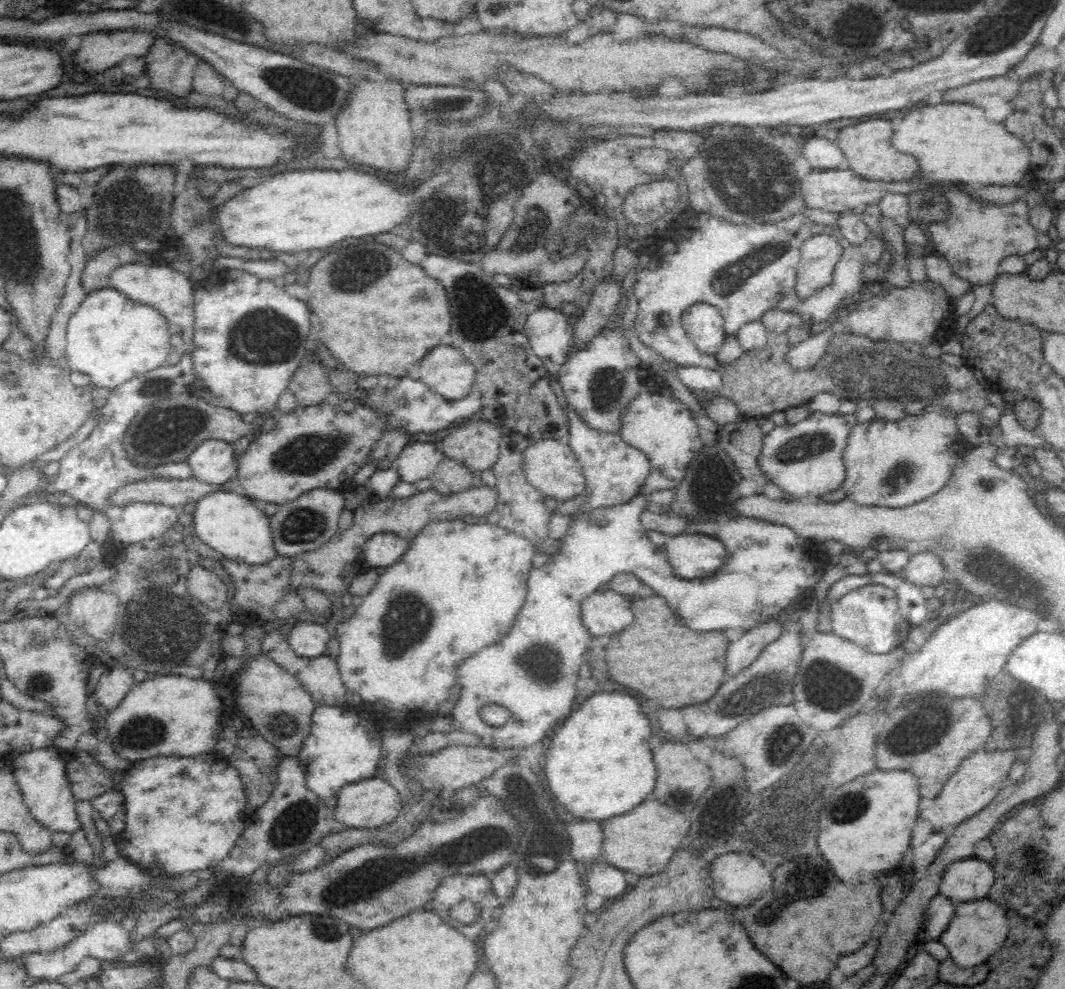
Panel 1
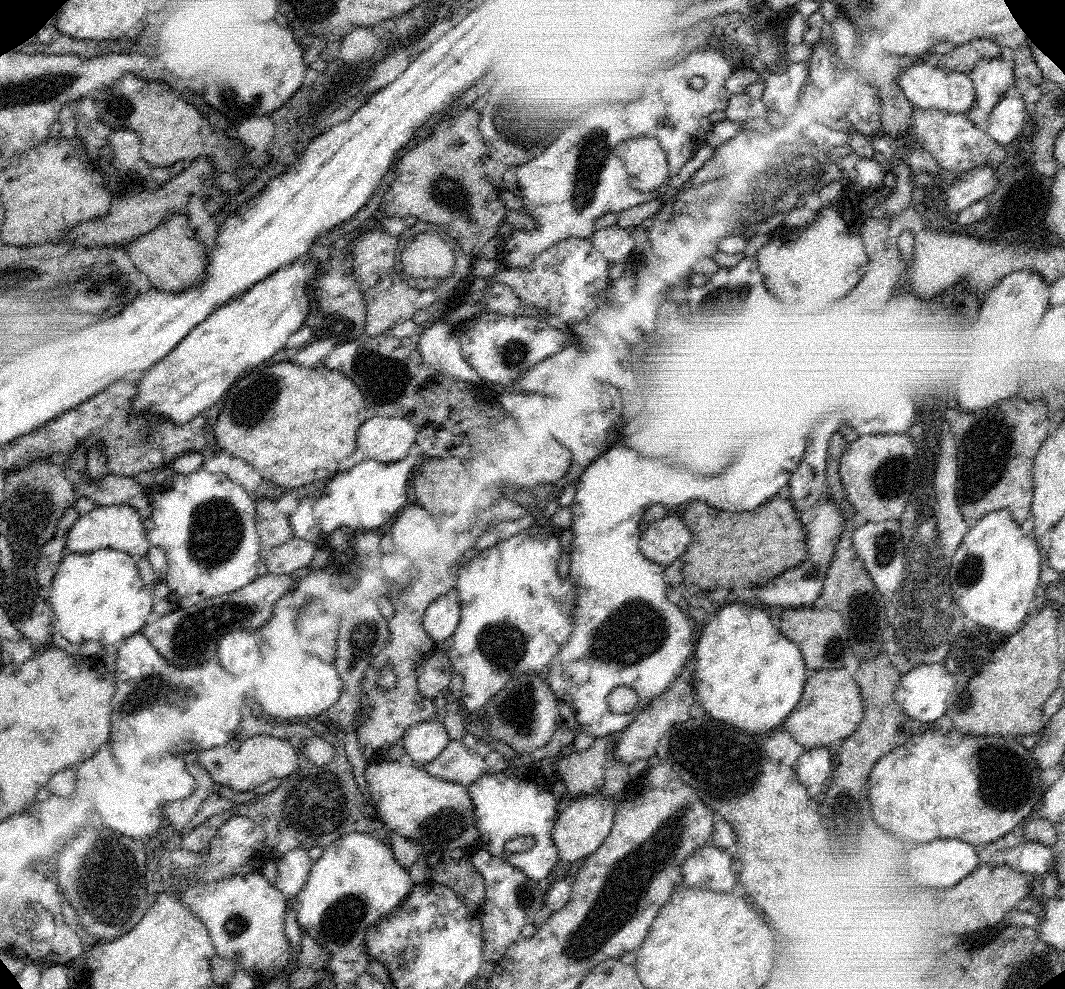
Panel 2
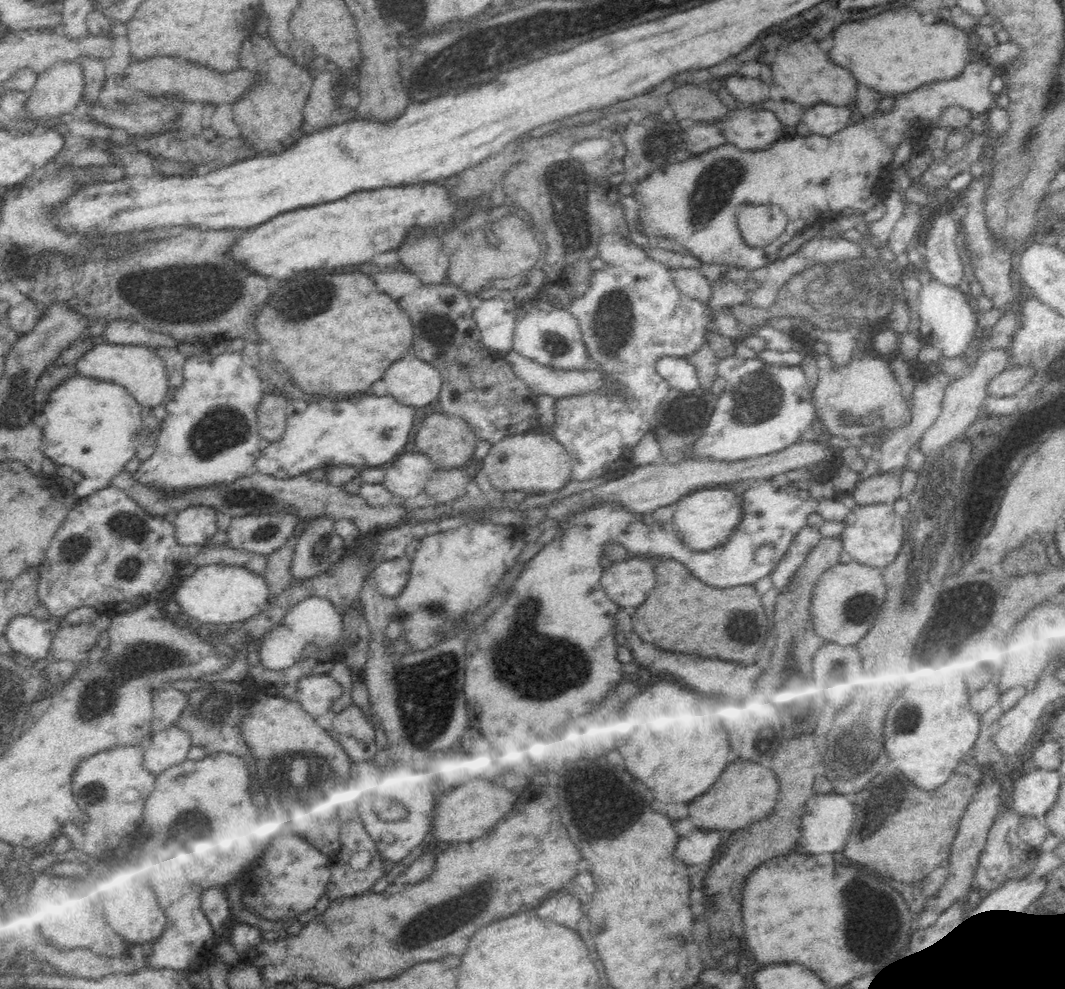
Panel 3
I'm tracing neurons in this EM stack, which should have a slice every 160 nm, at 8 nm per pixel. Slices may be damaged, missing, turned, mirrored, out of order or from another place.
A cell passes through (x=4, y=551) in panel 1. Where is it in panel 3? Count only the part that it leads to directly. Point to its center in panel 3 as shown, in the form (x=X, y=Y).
(x=27, y=636)

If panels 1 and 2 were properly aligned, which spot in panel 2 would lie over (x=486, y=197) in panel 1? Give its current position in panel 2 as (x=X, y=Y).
(x=324, y=277)

